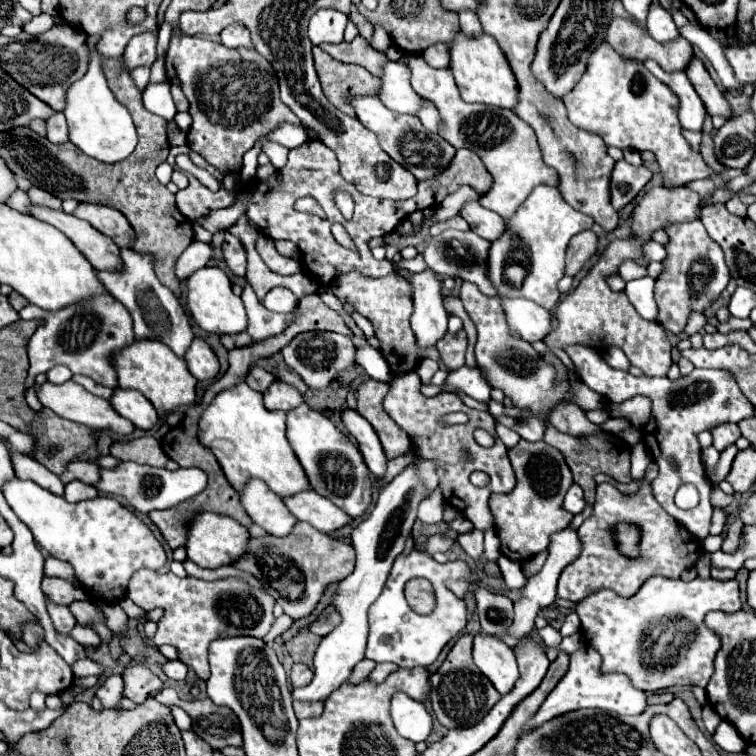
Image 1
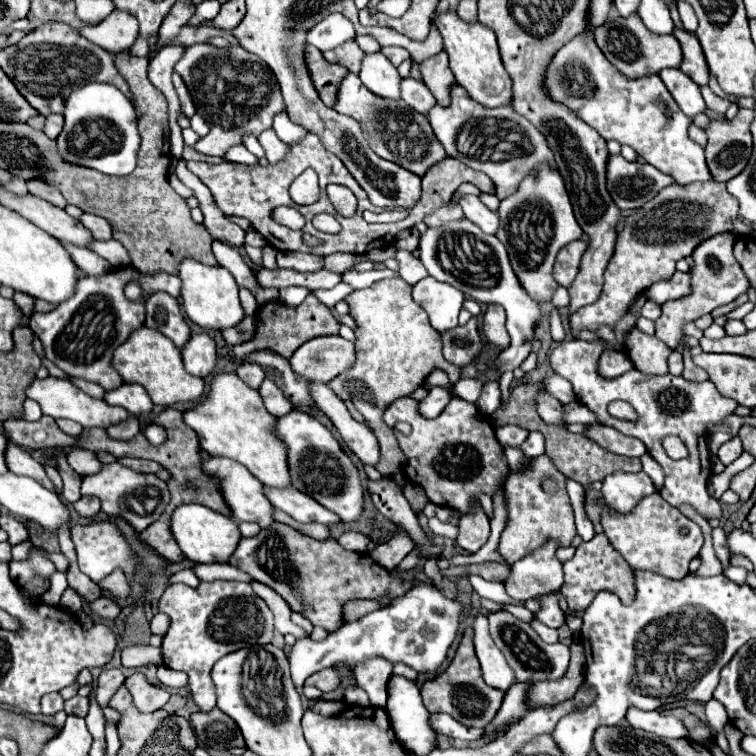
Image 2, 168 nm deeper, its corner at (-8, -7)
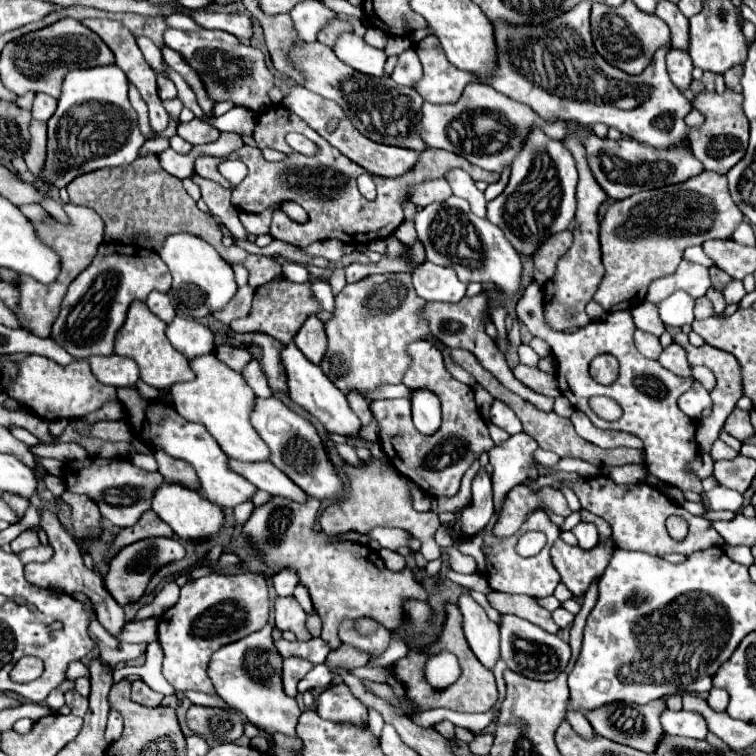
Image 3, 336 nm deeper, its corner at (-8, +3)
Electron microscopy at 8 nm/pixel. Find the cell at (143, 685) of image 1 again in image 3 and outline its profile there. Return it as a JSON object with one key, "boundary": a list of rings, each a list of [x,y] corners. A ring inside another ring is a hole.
{"boundary":[[[136,678],[132,680],[132,700],[142,704],[142,706],[160,706],[164,694],[160,692],[154,692],[144,680]]]}

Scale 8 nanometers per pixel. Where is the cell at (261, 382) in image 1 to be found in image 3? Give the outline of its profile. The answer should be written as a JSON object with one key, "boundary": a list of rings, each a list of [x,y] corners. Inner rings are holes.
{"boundary":[[[218,346],[214,354],[218,360],[222,360],[224,364],[228,364],[232,370],[238,370],[238,372],[242,372],[244,366],[252,360],[252,354],[248,350],[234,348],[234,346]]]}

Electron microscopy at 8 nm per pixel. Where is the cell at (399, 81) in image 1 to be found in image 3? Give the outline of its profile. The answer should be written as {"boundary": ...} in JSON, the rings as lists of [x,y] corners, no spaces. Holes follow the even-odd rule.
{"boundary":[[[342,34],[334,46],[334,54],[354,70],[368,76],[386,76],[386,52],[364,42],[356,34]]]}

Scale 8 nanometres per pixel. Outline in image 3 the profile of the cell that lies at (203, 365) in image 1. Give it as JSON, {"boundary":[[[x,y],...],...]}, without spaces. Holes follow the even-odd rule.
{"boundary":[[[176,316],[166,330],[166,336],[170,344],[184,354],[188,360],[204,356],[214,352],[214,334],[208,326],[190,320],[190,318],[180,318]]]}

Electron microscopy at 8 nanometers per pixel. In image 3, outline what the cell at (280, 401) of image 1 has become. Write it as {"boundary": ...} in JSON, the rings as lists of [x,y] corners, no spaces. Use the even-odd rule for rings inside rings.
{"boundary":[[[252,360],[244,370],[242,370],[242,376],[246,378],[246,382],[250,384],[250,388],[254,390],[254,394],[258,398],[272,398],[274,392],[272,388],[268,386],[268,380],[264,378],[264,372],[260,370],[260,364],[256,360]]]}

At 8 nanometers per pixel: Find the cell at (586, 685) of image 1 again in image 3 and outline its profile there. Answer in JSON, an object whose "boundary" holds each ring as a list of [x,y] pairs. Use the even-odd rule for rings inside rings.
{"boundary":[[[666,708],[664,714],[660,714],[660,724],[664,726],[666,732],[670,732],[674,736],[704,740],[708,734],[706,720],[696,712],[686,712],[686,710],[674,712],[674,710]]]}

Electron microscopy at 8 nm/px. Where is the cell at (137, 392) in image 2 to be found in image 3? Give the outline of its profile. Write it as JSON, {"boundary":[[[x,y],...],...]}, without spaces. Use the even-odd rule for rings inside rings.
{"boundary":[[[106,356],[106,358],[90,358],[90,368],[92,374],[102,382],[110,384],[116,388],[126,388],[126,386],[136,386],[140,374],[138,374],[138,364],[130,358],[122,356]]]}

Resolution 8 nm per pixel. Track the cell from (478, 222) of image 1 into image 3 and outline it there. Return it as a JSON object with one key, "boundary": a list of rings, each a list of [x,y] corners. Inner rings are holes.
{"boundary":[[[450,170],[446,174],[446,180],[452,188],[452,192],[464,200],[470,202],[470,208],[476,216],[486,218],[486,198],[484,194],[476,188],[474,180],[464,172],[464,170]]]}

